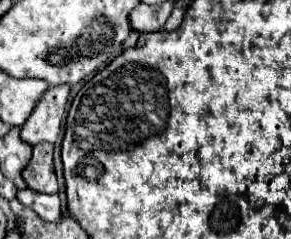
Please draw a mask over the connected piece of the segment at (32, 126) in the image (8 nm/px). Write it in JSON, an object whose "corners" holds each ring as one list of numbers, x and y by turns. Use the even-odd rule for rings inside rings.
{"corners":[[52,86,48,92,44,92,44,98,40,98,40,104,36,104,32,116,22,126,22,140,28,144,38,142,56,142,64,112,58,112,58,106,66,106,70,94,70,86]]}

